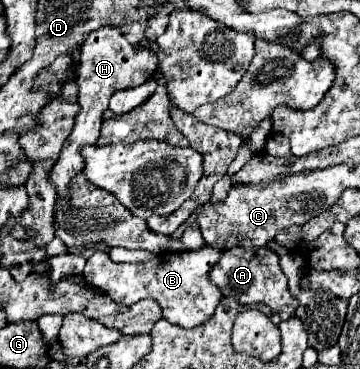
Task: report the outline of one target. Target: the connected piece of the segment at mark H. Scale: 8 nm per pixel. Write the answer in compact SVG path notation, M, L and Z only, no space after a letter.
M102 26L86 38L86 42L80 48L78 68L76 68L80 112L76 118L74 130L70 132L70 138L66 138L66 146L62 146L62 154L50 174L50 180L56 184L58 194L68 194L68 182L78 172L82 172L84 158L80 154L80 146L94 144L98 140L102 112L108 108L110 96L116 90L128 90L128 88L136 88L144 84L146 80L150 80L150 76L154 76L156 66L158 66L158 56L150 52L148 48L132 46L116 26Z

